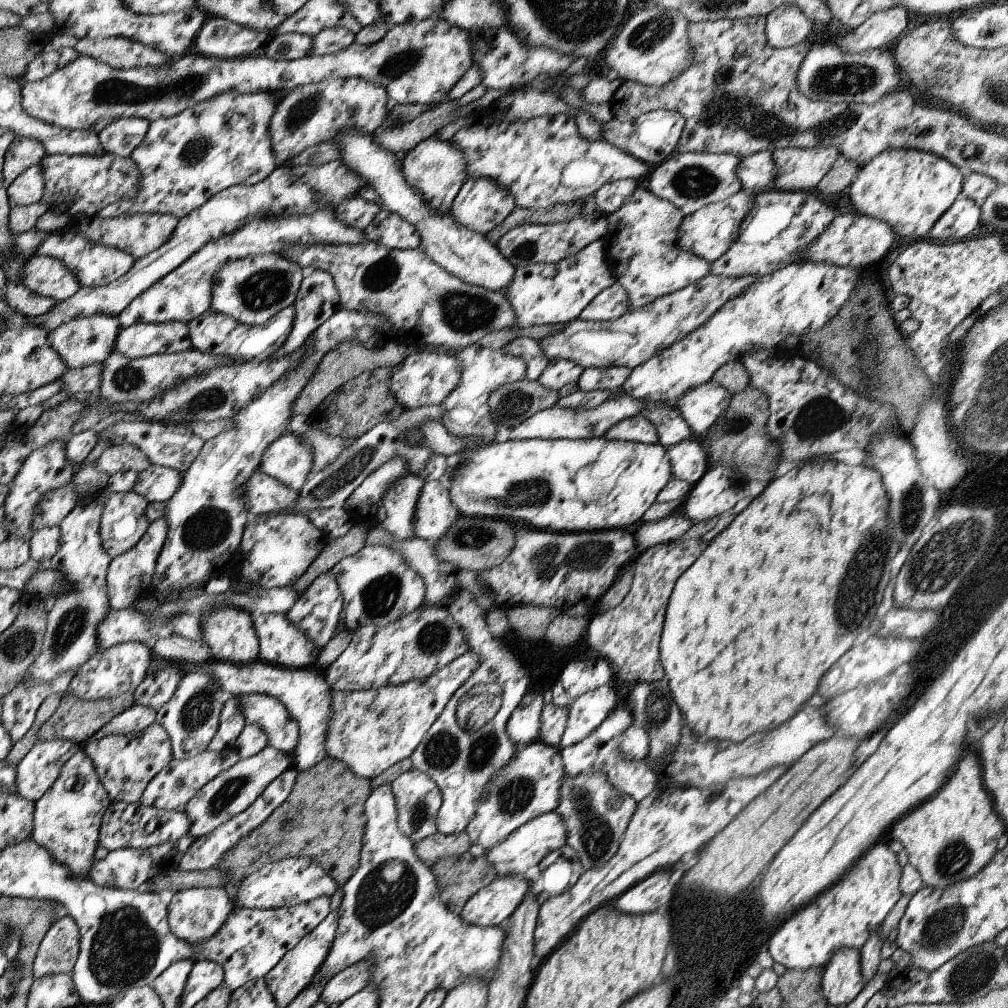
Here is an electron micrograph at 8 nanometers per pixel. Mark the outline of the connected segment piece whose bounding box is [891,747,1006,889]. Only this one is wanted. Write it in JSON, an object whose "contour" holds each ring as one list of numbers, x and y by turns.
{"contour":[[968,747,964,750,958,766,955,766,942,788,908,814,902,815,891,828,891,835,906,849,909,863,921,874,923,884,939,889,966,880,985,867,998,850,998,839,1006,831,1005,822,994,810,993,799,983,786,982,770,976,754,970,752]]}

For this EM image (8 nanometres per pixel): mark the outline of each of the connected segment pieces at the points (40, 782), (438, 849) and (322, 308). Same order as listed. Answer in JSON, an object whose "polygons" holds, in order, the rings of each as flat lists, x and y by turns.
{"polygons":[[[63,737,38,740,16,767,17,794,35,804,78,750,82,750,82,745]],[[465,831,452,835,435,833,413,845,416,856,430,868,436,860,461,856,472,847]],[[318,269,306,271,296,296,294,305,296,308,296,317,292,326,292,331,288,334,286,342,278,348,277,352,274,352,274,354,270,356,270,360,282,358,282,356,292,354,292,352,296,352,298,348,302,348,302,346,306,344,306,341,309,340,310,334,312,334,318,326,326,322,328,318,331,318,334,312,340,308,339,302,338,290,335,288,334,280,330,273,326,270,322,271]]]}

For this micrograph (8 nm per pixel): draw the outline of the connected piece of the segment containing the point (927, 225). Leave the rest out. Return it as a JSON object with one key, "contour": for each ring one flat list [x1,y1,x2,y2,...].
{"contour":[[896,149,881,152,866,166,859,168,848,192,852,206,858,214,888,223,900,238,920,240,955,203,958,194,963,190,963,182,964,177,959,168,945,158,916,149]]}

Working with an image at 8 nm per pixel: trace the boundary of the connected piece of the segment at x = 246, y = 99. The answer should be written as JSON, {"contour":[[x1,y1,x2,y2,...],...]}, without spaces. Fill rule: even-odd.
{"contour":[[228,90,228,92,222,92,214,98,208,98,204,102,198,102,194,106,182,110,180,114,172,116,171,118,160,118,149,122,148,131,144,140,139,145,139,148,134,148,131,158,133,162,136,162,140,174,142,174,142,180,140,180,140,192,136,192,134,198,130,200,120,200,120,202,114,202,106,206,98,212,97,218,116,218,116,216,122,216,122,214,172,214,175,218,183,218,186,214,190,214,192,210,200,208,204,205,204,202,208,202,210,198,213,198,218,192,229,188,230,186,246,184,254,185,267,178,272,172,279,166,276,161,275,149,272,148,272,140,270,139,270,120,276,112,276,106,278,106,279,99,277,99,277,93,272,92,244,92,244,94,238,94,236,90]]}

